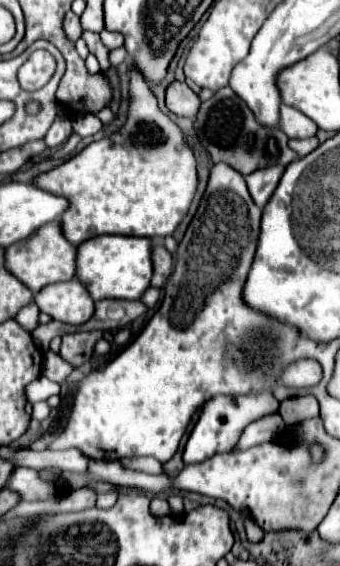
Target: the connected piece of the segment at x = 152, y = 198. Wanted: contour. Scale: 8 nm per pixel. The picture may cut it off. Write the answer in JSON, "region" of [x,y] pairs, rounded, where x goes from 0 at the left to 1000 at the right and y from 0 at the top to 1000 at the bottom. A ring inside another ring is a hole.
{"region":[[[388,117],[382,120],[382,201],[371,219],[329,240],[300,244],[288,251],[259,254],[235,272],[212,276],[200,286],[106,311],[94,325],[124,336],[147,336],[165,346],[182,346],[206,357],[188,371],[176,399],[188,403],[188,420],[218,435],[241,431],[294,413],[359,413],[359,417],[500,417],[518,399],[547,382],[559,357],[576,339],[582,304],[576,304],[576,279],[559,258],[541,251],[535,230],[465,194],[459,173],[429,152],[429,138],[418,127]]]}

